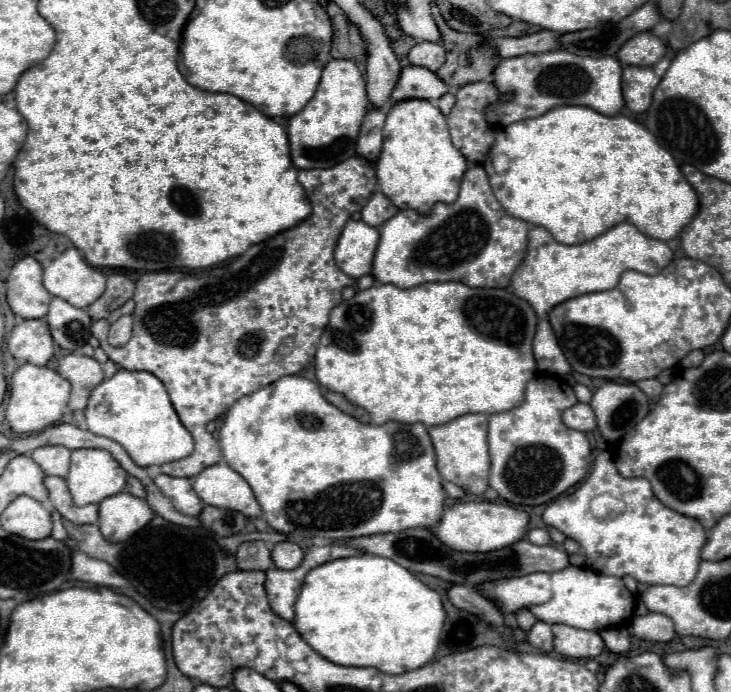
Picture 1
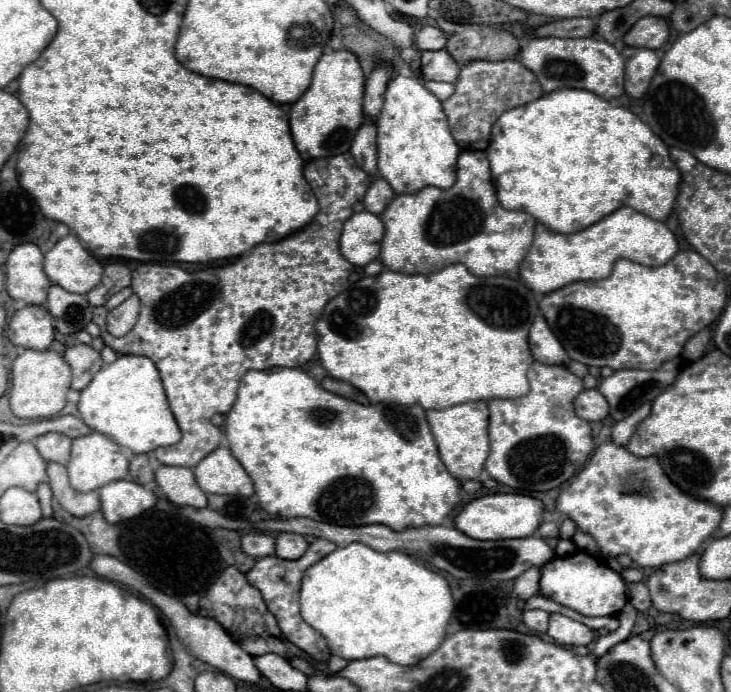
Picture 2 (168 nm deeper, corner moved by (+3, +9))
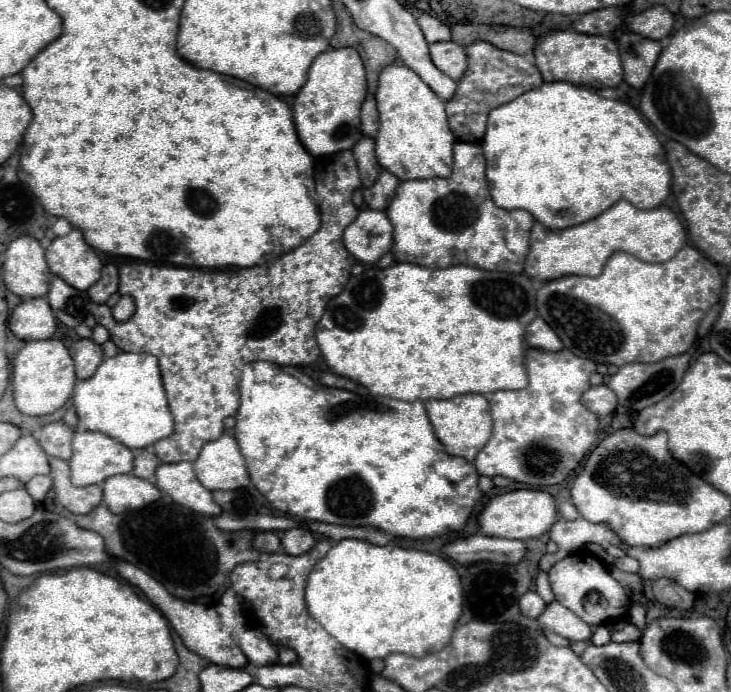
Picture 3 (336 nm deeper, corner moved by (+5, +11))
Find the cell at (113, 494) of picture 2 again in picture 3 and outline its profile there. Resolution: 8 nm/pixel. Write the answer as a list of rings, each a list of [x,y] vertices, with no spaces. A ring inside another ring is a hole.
[[[131,473],[113,475],[103,483],[103,501],[113,513],[137,511],[157,501],[161,491],[147,479],[139,479]]]

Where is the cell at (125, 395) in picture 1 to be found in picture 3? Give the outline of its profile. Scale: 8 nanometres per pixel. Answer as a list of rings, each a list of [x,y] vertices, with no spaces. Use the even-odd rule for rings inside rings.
[[[117,353],[115,357],[103,359],[103,363],[97,367],[95,375],[85,381],[75,383],[75,395],[73,395],[73,405],[77,409],[79,421],[85,429],[89,431],[99,431],[107,433],[109,437],[115,437],[119,443],[127,445],[129,449],[143,449],[159,439],[165,439],[173,433],[173,417],[167,405],[165,389],[161,383],[161,373],[157,359],[147,353]]]

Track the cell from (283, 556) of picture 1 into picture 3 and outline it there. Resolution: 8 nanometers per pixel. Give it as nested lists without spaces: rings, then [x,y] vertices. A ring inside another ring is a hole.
[[[305,527],[287,529],[281,533],[281,545],[287,555],[303,555],[315,545],[315,535]]]

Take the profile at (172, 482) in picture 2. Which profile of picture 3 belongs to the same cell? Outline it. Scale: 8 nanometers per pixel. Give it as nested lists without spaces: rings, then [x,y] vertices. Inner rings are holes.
[[[161,463],[157,467],[157,487],[165,491],[175,503],[203,515],[219,515],[221,507],[213,501],[211,491],[207,491],[195,477],[193,465],[181,463]]]

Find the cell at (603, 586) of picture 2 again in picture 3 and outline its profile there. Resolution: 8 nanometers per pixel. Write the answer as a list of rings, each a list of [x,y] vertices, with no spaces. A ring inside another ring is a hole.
[[[585,549],[571,553],[565,559],[557,561],[549,569],[549,583],[551,583],[551,589],[555,593],[555,599],[561,605],[565,605],[567,609],[571,609],[575,615],[579,615],[589,625],[599,625],[599,623],[605,623],[607,619],[619,619],[625,615],[627,595],[625,595],[623,587],[611,577],[607,567],[593,553],[589,553]],[[591,593],[597,593],[601,597],[601,607],[593,607],[593,611],[589,611],[585,607],[585,599]]]

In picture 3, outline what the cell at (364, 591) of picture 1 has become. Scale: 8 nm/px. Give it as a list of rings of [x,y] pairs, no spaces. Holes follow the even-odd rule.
[[[343,539],[335,543],[329,553],[313,567],[307,587],[305,603],[313,619],[335,637],[345,649],[365,657],[383,659],[389,653],[405,653],[411,657],[423,657],[429,651],[445,647],[451,639],[453,627],[461,615],[463,589],[455,567],[439,555],[405,549],[401,545],[377,547],[361,539]]]

